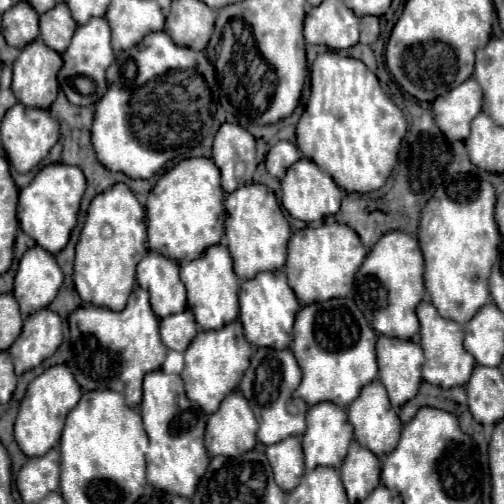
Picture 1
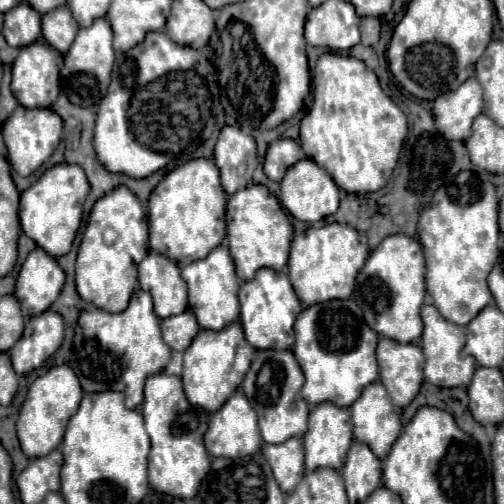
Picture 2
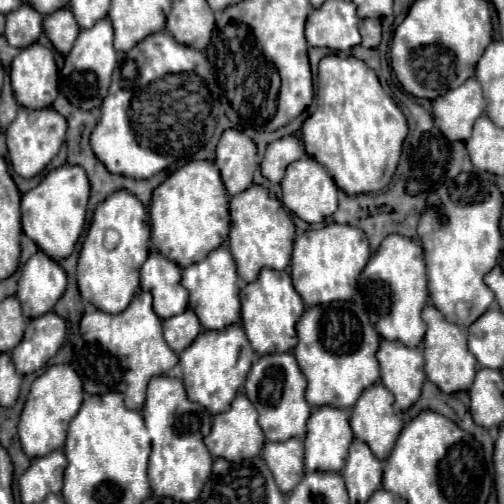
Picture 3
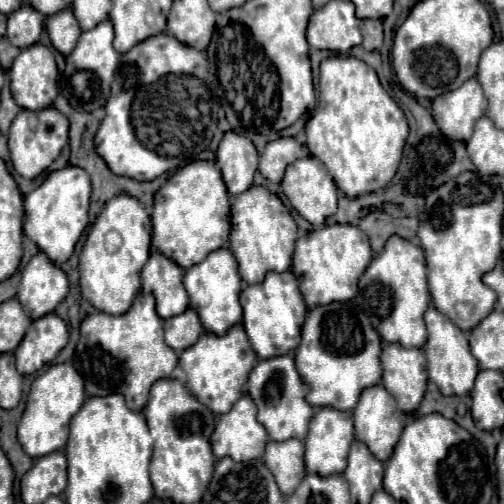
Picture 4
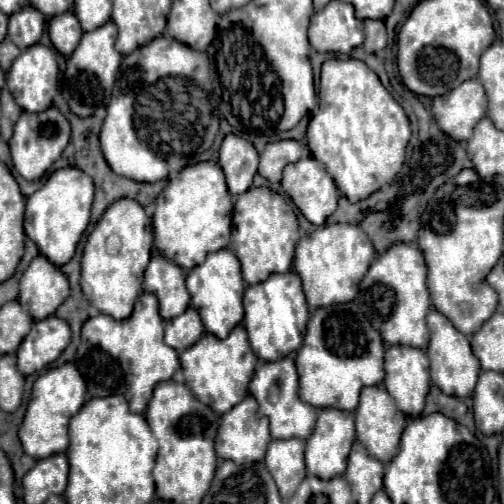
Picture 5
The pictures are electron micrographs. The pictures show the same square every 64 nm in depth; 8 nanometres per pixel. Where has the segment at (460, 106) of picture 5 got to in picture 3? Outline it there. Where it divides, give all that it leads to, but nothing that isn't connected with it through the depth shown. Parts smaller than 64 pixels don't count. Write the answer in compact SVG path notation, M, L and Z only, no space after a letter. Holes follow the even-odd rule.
M474 76L432 102L434 122L448 140L468 140L472 136L472 124L482 116L484 108L486 100Z

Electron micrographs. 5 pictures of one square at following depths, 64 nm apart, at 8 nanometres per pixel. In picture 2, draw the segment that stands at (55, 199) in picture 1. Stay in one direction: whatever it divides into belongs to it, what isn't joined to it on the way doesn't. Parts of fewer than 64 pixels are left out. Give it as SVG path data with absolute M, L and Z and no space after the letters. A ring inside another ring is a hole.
M58 164L48 168L38 178L38 182L32 184L28 190L24 190L20 196L20 224L24 234L54 258L68 254L82 222L82 208L88 190L90 186L80 166Z

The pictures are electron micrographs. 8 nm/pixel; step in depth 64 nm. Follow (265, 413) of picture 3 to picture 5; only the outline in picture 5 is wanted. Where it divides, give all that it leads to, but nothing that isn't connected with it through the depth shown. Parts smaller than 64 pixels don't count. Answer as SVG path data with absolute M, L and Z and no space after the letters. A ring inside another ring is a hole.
M290 356L276 360L276 362L260 364L250 382L250 394L260 404L260 416L270 418L272 438L302 438L302 440L306 440L312 434L312 428L316 424L316 410L298 398L298 374L296 374L294 360Z

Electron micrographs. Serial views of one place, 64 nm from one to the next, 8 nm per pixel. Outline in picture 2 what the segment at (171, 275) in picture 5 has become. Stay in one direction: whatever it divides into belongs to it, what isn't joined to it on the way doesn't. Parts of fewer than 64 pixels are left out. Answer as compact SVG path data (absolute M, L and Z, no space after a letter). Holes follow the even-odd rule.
M150 252L138 266L140 288L152 294L154 312L160 318L174 316L188 308L186 284L180 278L180 268L174 260Z

